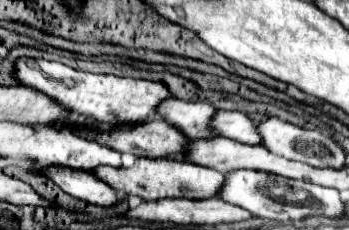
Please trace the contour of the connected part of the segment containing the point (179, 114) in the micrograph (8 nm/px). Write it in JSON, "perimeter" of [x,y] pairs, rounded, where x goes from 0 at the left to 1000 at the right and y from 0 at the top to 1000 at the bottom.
{"perimeter":[[[507,426],[461,435],[456,470],[444,470],[444,496],[467,522],[479,522],[490,548],[513,557],[536,600],[605,600],[622,591],[593,557],[593,522],[605,513],[605,487],[616,470],[605,452],[582,443],[524,443]]]}

